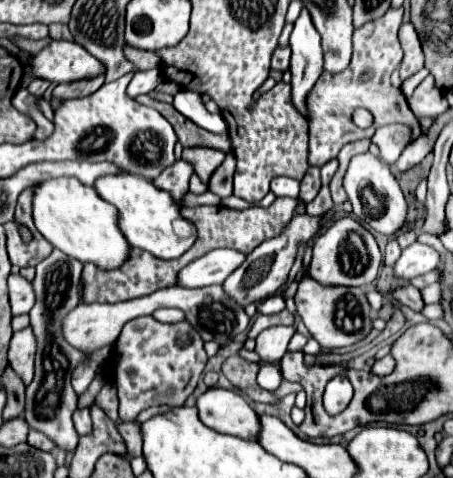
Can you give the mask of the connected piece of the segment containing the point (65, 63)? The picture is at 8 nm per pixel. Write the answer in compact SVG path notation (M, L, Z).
M51 40L41 52L29 54L27 66L25 88L37 78L61 84L105 72L99 60L91 58L83 46L69 40Z

